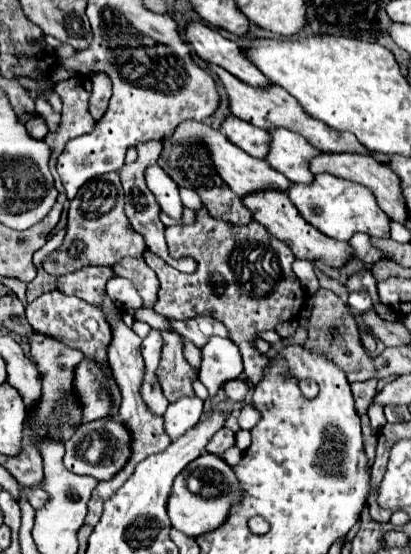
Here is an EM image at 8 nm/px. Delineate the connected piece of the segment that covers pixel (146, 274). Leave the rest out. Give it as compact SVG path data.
M122 258L118 264L112 266L116 276L128 278L140 292L144 306L152 308L156 302L156 292L158 292L158 278L154 270L144 262L144 258Z

